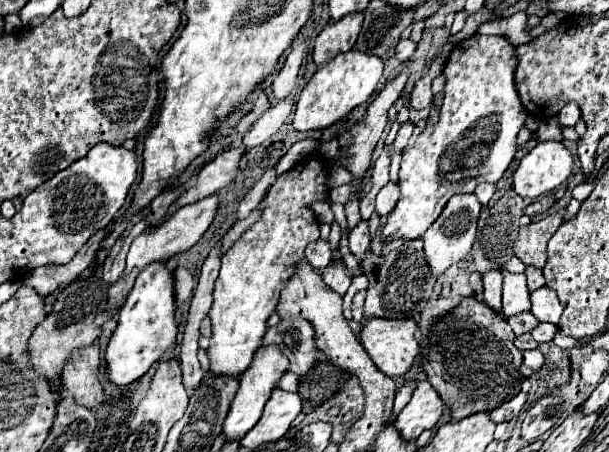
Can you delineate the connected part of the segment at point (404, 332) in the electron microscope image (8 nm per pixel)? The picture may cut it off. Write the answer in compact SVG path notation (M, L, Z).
M373 318L361 330L361 344L367 350L367 354L371 356L371 360L375 362L375 366L383 374L387 374L391 378L397 378L397 376L405 376L409 372L409 368L415 362L415 356L419 356L419 352L421 352L417 330L419 330L419 326L411 318L409 320Z

